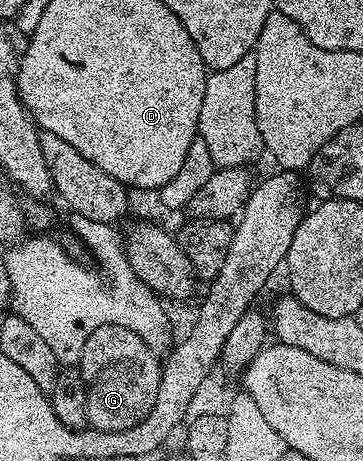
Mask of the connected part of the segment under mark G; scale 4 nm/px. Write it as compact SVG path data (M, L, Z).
M102 326L85 340L79 354L77 369L87 389L87 426L93 430L121 432L141 424L157 400L161 362L156 351L151 350L129 328Z

